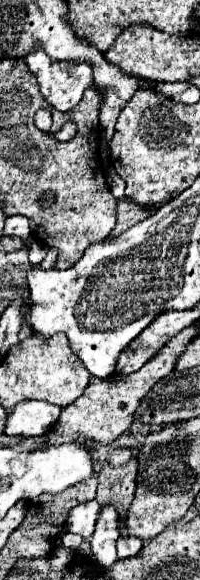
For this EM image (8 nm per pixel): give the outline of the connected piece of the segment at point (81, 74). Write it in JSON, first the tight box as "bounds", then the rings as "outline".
{"bounds":[26,49,94,113],"outline":[[[36,49],[36,53],[28,55],[26,63],[38,77],[44,99],[58,111],[68,113],[74,105],[80,103],[84,91],[94,87],[90,65],[50,61],[42,49]]]}

